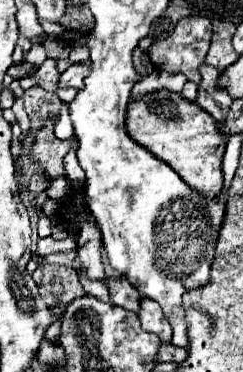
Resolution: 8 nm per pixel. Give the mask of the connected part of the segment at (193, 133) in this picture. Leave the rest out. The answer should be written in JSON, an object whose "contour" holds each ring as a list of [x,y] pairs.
{"contour":[[[155,91],[145,99],[131,101],[127,109],[127,131],[137,143],[153,151],[153,155],[161,157],[167,165],[171,165],[177,175],[189,185],[195,187],[199,195],[205,199],[217,197],[223,189],[223,171],[221,159],[225,153],[227,137],[217,129],[217,121],[191,103],[183,99],[179,93],[171,91]]]}

